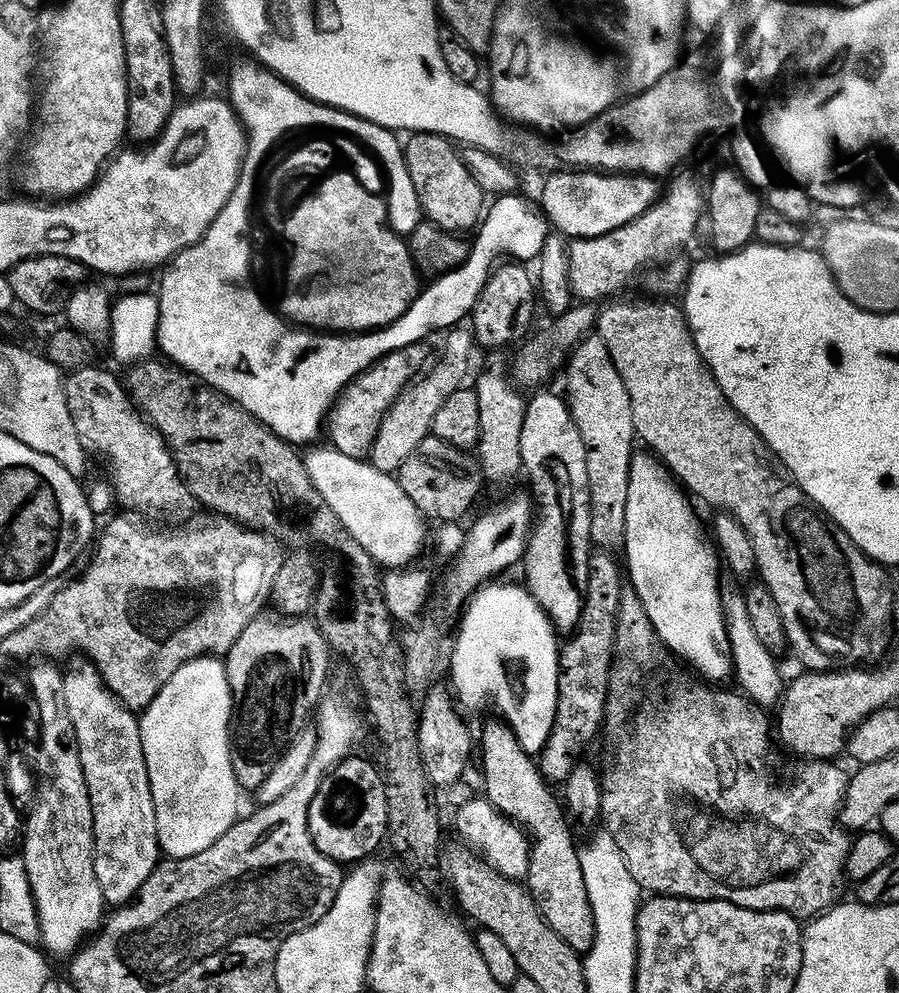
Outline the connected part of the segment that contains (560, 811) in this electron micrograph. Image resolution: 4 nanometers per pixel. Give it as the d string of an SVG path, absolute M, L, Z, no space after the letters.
M507 723L488 724L478 732L478 754L480 750L480 764L484 767L483 795L501 815L515 821L530 837L531 852L529 854L529 870L526 877L526 888L536 908L543 916L545 924L549 924L577 954L587 953L593 937L592 914L590 901L583 885L582 866L579 864L578 843L572 837L569 817L562 807L561 801L551 792L546 783L537 761L529 753L522 750L518 738L512 733Z

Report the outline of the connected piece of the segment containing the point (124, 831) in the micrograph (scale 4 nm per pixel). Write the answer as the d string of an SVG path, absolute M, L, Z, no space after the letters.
M76 658L69 668L63 669L64 698L69 712L77 750L82 762L82 774L86 778L88 797L92 807L92 861L98 886L104 895L105 905L119 906L128 903L140 891L142 882L150 878L162 859L160 843L156 837L154 822L154 798L150 794L150 778L146 774L146 758L142 754L140 721L133 709L125 708L98 674L96 665L87 658Z

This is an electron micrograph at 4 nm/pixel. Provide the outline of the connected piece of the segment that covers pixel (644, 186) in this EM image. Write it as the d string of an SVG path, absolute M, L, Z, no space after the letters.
M560 168L542 184L538 202L551 227L573 239L598 237L640 216L660 193L655 177L644 173L609 173L599 169Z

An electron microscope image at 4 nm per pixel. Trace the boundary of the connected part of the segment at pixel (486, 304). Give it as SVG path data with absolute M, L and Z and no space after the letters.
M500 262L493 267L488 281L482 286L476 305L470 313L470 331L475 343L484 348L500 348L516 340L532 324L534 280L523 263Z

